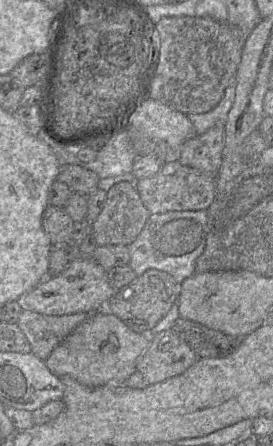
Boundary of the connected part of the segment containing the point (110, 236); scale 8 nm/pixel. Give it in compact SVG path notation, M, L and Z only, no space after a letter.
M123 181L115 184L107 191L104 207L93 222L97 245L130 245L150 215L136 189L136 183Z

